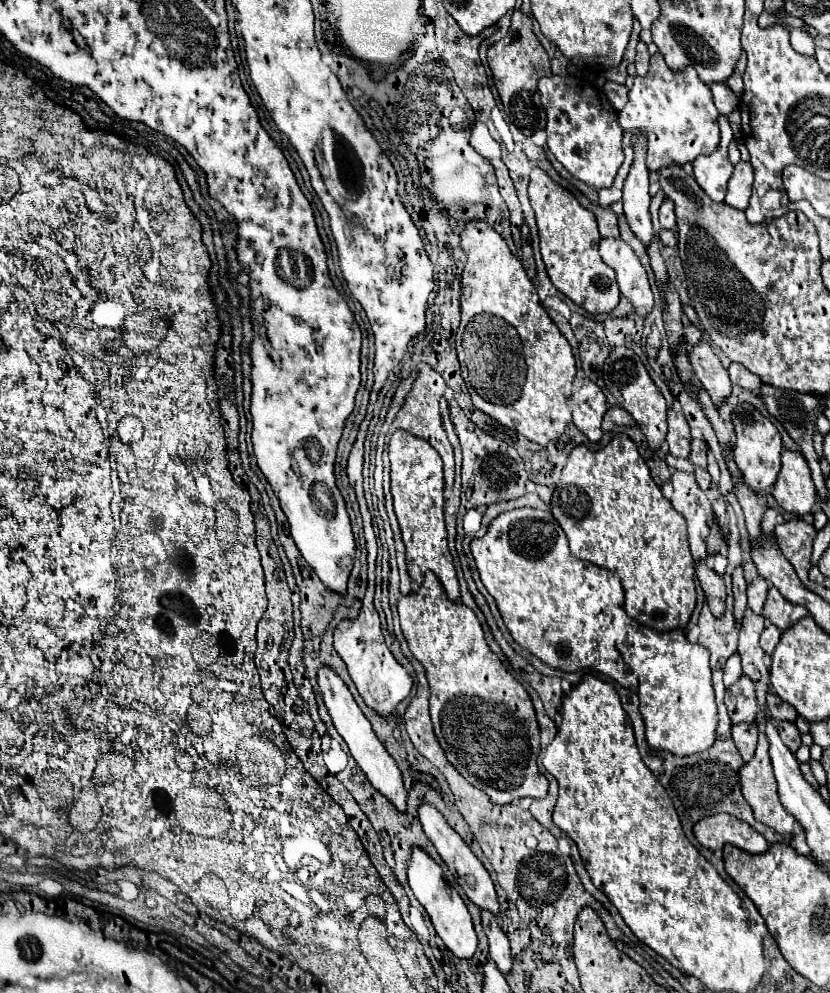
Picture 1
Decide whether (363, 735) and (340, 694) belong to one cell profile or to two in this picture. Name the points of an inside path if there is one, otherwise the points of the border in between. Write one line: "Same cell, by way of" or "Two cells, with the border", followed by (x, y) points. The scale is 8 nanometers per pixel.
Same cell, by way of (346, 715)

